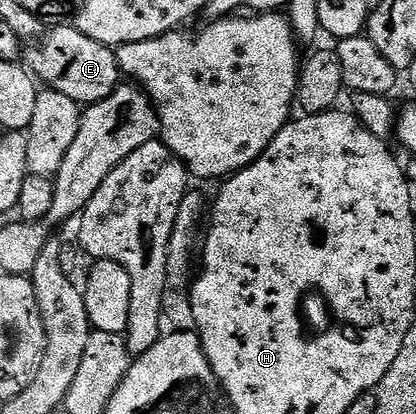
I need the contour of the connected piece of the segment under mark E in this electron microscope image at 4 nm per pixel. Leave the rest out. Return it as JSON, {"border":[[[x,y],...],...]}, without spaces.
{"border":[[[66,25],[55,26],[58,27],[55,31],[47,30],[42,39],[25,48],[25,66],[35,80],[41,81],[49,90],[64,93],[64,97],[72,97],[79,105],[104,101],[104,97],[112,94],[124,79],[115,48],[92,41],[92,37],[84,37],[77,26],[62,26]]]}

